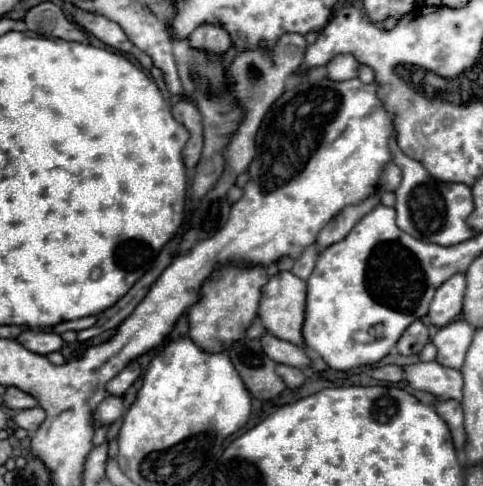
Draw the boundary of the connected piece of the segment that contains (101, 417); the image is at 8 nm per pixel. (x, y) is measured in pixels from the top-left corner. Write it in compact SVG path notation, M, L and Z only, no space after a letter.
M107 394L103 398L103 402L91 414L93 416L93 426L95 428L99 428L99 426L111 426L113 422L117 422L123 416L123 410L125 410L123 398L121 396L109 396Z

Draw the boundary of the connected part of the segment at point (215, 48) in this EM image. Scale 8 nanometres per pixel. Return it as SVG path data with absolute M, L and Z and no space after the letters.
M201 24L199 28L195 28L195 32L189 36L189 40L191 40L191 46L203 48L203 50L215 52L215 54L225 54L231 46L229 32L219 24Z

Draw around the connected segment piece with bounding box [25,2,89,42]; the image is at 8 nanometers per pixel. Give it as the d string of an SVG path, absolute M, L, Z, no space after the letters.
M41 2L33 6L25 16L25 24L31 32L37 32L41 36L55 36L55 38L75 40L75 42L89 40L89 34L81 26L69 22L61 12L61 8L53 2Z

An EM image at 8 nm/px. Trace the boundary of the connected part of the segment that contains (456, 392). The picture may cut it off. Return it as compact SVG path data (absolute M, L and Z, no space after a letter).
M417 362L405 368L405 378L415 390L425 390L437 398L461 400L463 376L455 368L441 366L439 362Z

